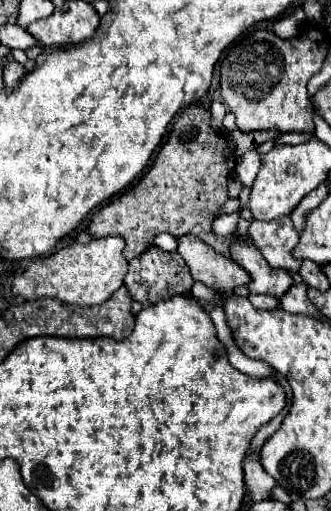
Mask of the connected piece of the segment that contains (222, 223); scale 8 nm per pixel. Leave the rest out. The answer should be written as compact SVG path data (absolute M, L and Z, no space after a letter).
M233 213L233 215L221 215L213 221L213 233L219 235L219 237L225 237L225 235L231 235L235 229L237 229L237 219L239 215Z

